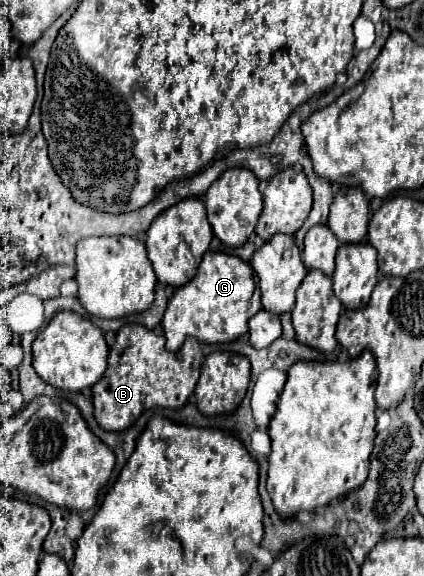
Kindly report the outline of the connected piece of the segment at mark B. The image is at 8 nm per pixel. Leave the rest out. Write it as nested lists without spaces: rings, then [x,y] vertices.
[[[129,324],[123,326],[117,332],[115,344],[109,352],[109,368],[105,372],[105,376],[93,386],[93,408],[95,408],[95,420],[97,424],[107,430],[107,432],[123,432],[125,428],[129,428],[145,410],[151,408],[181,408],[185,406],[185,402],[189,400],[189,396],[193,394],[195,382],[199,378],[199,368],[203,364],[203,354],[201,354],[201,346],[195,338],[187,338],[185,344],[179,348],[179,352],[171,354],[165,350],[165,338],[163,334],[155,334],[153,330],[139,326],[139,324]]]

